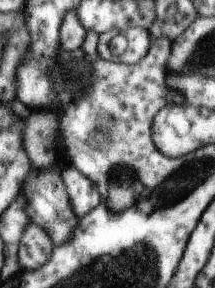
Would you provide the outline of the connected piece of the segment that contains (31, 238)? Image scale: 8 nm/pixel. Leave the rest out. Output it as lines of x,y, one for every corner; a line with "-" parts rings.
34,222
29,223
29,227
25,227
19,247
21,267
26,271
43,267
51,259
53,247
55,247
54,240
47,229

